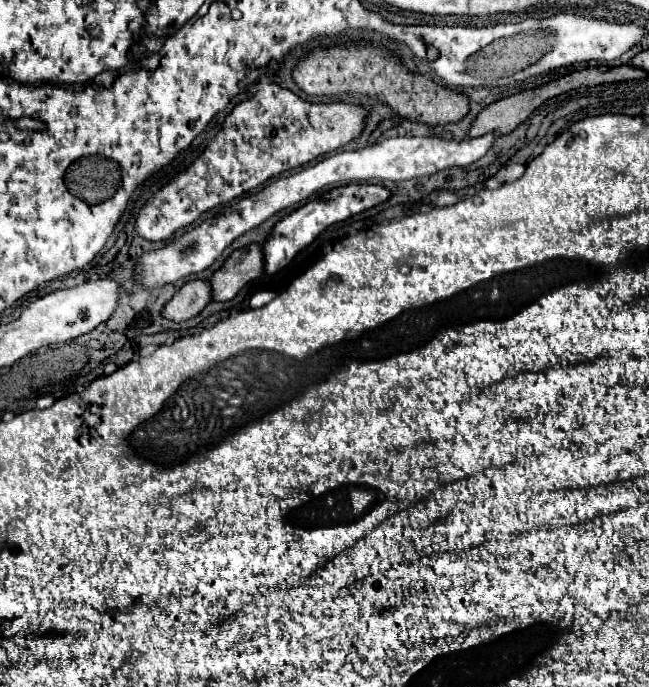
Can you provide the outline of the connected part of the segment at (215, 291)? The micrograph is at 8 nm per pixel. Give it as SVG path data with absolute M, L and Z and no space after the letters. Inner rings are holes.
M248 245L234 251L228 261L208 279L212 301L230 301L250 281L264 275L264 259L260 245Z

